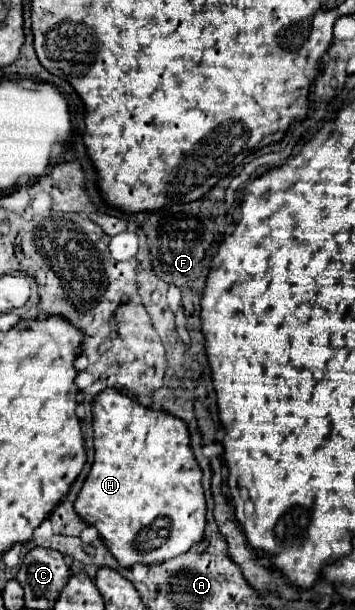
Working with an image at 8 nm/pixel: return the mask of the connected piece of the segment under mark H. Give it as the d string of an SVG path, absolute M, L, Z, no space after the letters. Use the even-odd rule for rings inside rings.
M106 388L106 390L102 390L94 398L94 404L92 404L92 430L94 430L94 450L96 450L94 464L92 464L92 470L90 470L90 474L88 474L88 478L86 478L78 498L74 502L74 510L78 512L78 516L86 524L94 526L100 532L106 548L112 552L112 556L118 560L118 564L122 568L132 568L134 564L148 564L148 566L152 566L152 564L170 560L174 556L180 556L180 554L188 552L190 546L198 544L202 540L204 526L206 526L206 518L204 518L206 516L206 498L204 498L204 490L202 490L202 482L200 482L202 480L202 470L200 470L200 466L198 466L198 462L196 462L196 458L192 454L186 424L182 420L172 420L172 416L168 416L166 412L152 410L152 408L146 408L146 406L138 404L134 398L124 396L118 390L114 390L114 388Z

